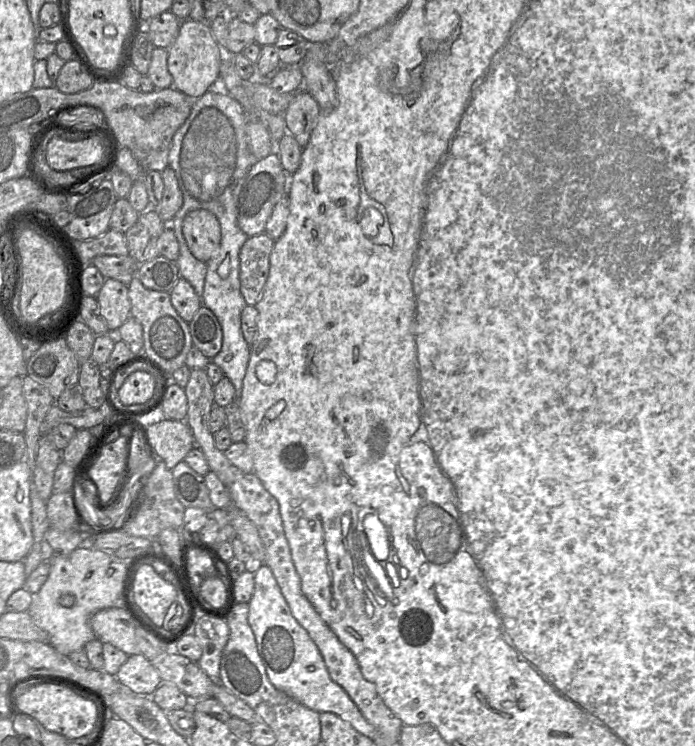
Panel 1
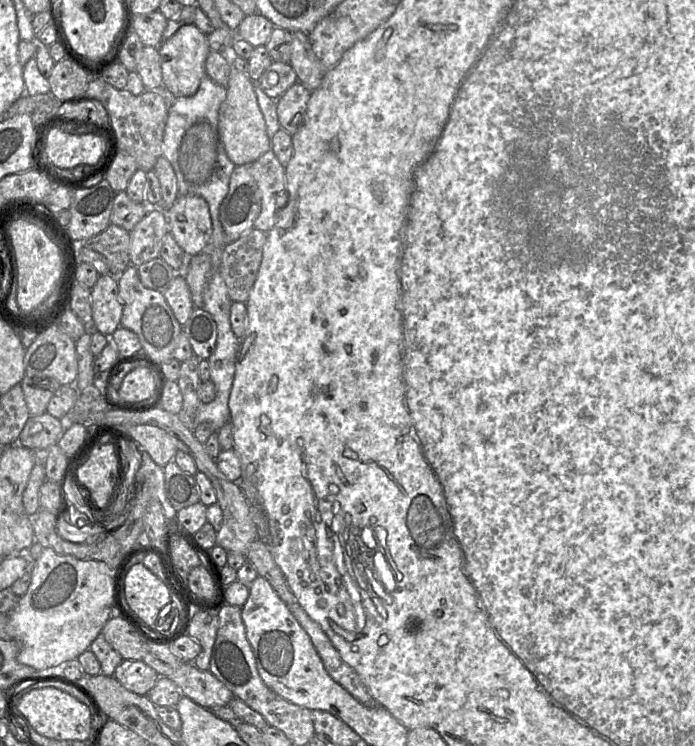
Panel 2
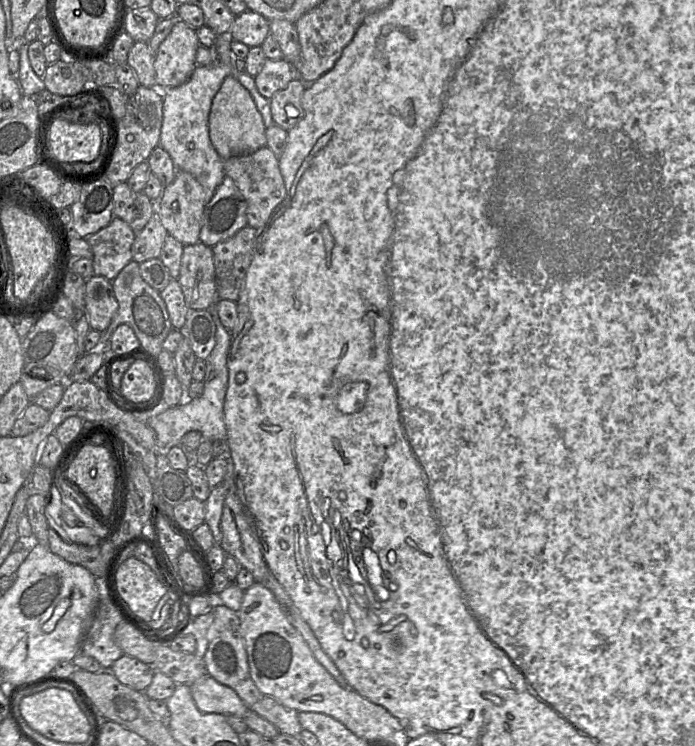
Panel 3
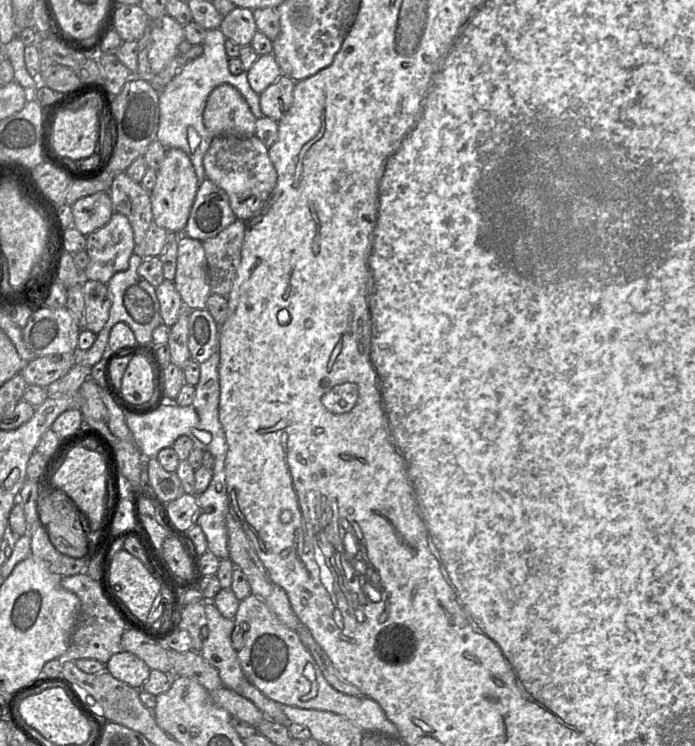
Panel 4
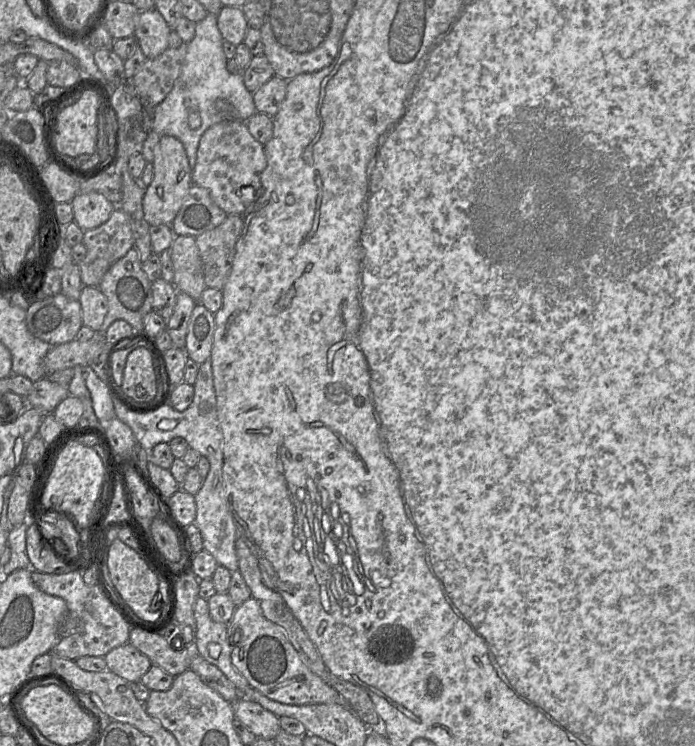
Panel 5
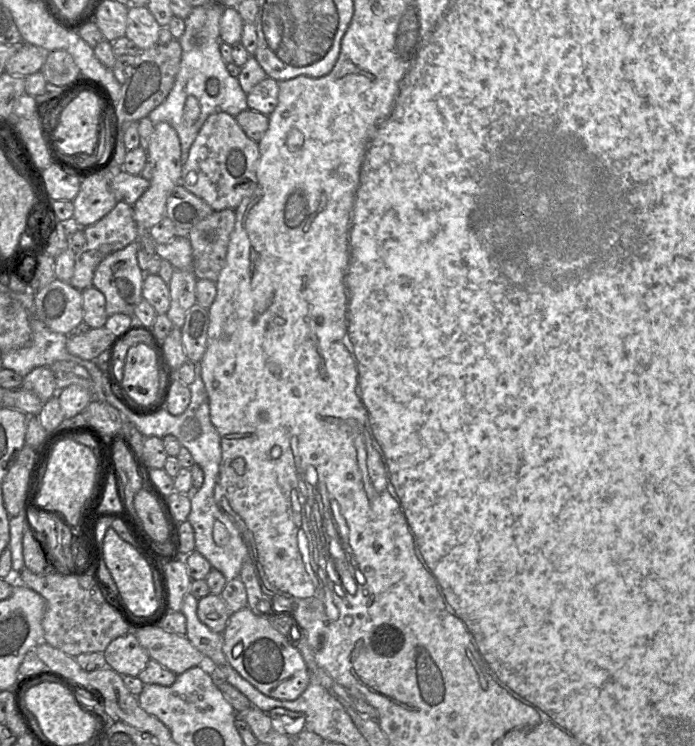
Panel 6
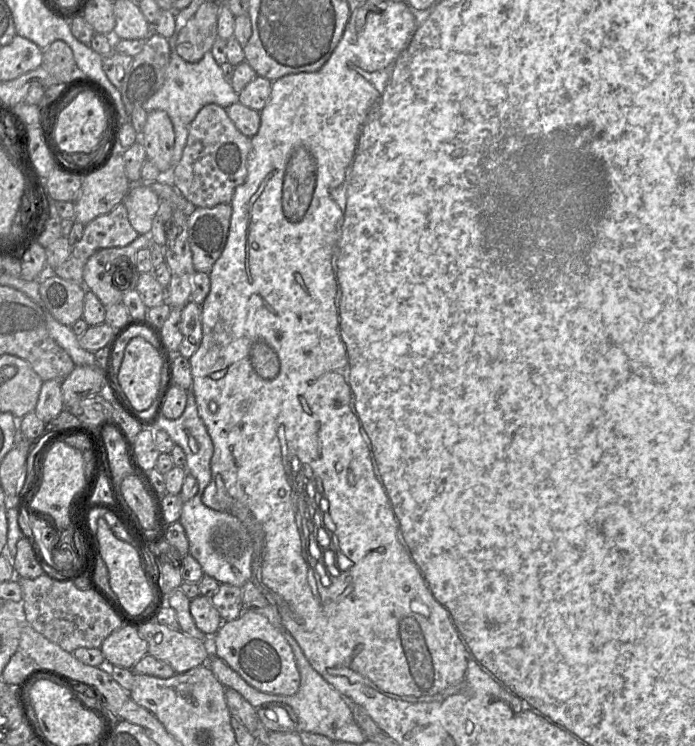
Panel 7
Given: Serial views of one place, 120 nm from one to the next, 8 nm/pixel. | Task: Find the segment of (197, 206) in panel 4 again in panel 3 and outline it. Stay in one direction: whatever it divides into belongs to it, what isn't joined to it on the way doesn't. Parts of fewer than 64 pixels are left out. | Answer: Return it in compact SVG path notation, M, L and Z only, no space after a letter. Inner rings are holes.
M227 175L206 204L199 242L208 247L234 236L247 226L247 202Z

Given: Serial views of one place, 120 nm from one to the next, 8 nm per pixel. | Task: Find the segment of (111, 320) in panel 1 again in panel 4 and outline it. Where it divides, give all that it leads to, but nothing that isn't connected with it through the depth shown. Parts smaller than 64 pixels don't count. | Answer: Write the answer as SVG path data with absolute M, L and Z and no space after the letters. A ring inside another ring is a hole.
M83 280L85 329L98 334L109 317L111 298L106 284L94 280Z

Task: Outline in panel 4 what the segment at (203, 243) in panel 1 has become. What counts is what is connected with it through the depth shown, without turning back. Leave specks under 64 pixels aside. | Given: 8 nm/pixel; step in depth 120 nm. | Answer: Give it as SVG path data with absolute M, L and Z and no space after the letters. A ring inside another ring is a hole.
M178 148L167 149L165 158L156 171L156 182L150 194L153 222L167 232L183 234L195 196L199 187L192 162Z

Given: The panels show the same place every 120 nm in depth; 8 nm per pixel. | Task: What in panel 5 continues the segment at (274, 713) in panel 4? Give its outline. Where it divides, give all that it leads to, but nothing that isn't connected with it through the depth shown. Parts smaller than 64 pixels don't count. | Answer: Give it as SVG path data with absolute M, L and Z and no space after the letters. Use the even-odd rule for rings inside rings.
M197 598L194 605L196 648L205 660L217 666L238 691L238 699L252 700L252 686L234 667L228 626L212 620L207 600Z

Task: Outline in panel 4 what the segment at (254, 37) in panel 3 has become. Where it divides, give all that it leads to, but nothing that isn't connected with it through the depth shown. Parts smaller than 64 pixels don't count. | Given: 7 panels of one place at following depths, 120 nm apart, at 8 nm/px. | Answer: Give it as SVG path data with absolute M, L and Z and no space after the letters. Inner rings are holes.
M235 7L224 16L219 28L226 39L241 47L251 44L254 34L258 30L253 10L241 7Z

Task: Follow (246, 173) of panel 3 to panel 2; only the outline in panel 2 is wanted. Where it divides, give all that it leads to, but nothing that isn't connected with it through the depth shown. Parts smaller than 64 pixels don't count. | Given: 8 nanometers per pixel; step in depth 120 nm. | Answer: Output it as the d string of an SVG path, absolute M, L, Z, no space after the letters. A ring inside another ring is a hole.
M271 149L249 165L249 172L261 192L261 210L254 228L268 233L288 203L285 168Z

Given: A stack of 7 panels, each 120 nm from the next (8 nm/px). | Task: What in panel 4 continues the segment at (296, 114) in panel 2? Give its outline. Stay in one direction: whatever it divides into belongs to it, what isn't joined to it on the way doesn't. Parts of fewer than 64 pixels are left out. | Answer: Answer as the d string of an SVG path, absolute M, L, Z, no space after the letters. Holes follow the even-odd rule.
M280 76L260 94L260 106L265 117L277 122L293 104L294 81L288 76Z

